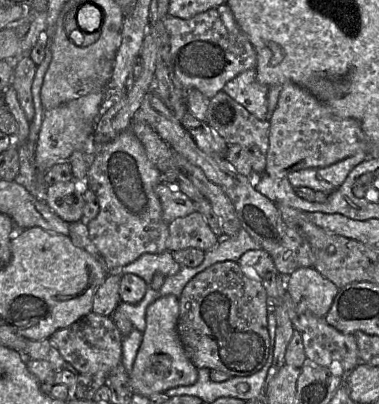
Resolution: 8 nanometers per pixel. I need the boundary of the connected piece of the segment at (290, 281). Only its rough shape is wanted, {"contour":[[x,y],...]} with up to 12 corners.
{"contour":[[313,267],[285,278],[295,304],[317,317],[329,312],[339,288]]}

